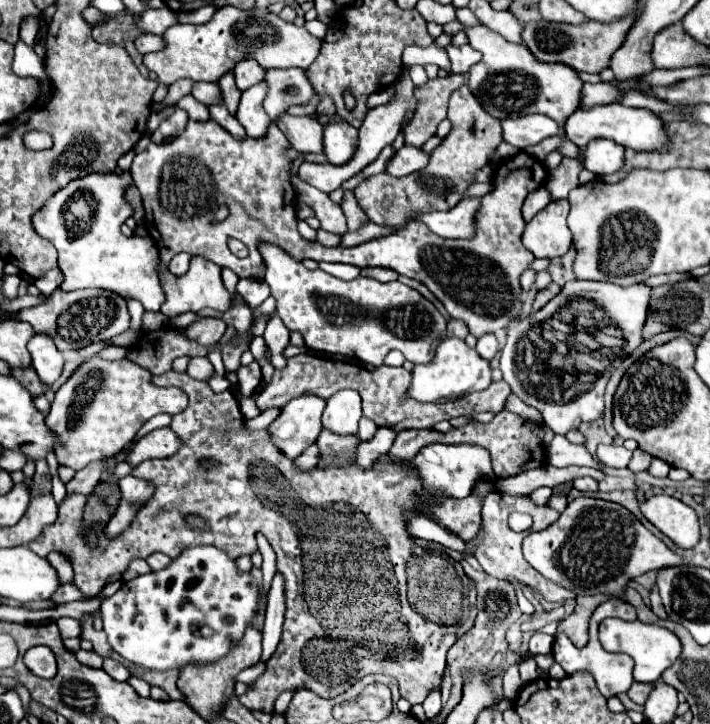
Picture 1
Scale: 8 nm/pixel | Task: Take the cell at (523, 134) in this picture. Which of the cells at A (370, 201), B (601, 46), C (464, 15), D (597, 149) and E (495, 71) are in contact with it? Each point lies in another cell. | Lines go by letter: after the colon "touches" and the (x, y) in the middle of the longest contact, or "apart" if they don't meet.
A: touches (501, 130)
B: apart
C: apart
D: apart
E: touches (538, 113)

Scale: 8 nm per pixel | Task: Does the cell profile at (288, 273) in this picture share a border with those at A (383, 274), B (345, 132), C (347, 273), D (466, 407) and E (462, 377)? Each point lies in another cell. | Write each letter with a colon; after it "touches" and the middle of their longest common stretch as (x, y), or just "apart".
A: touches (383, 281)
B: apart
C: touches (337, 277)
D: touches (322, 353)
E: touches (434, 356)

